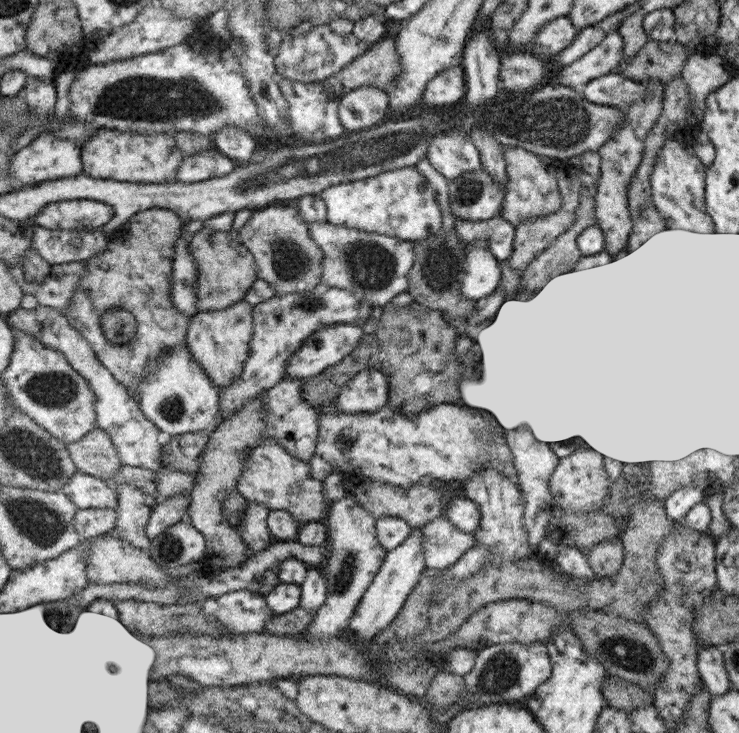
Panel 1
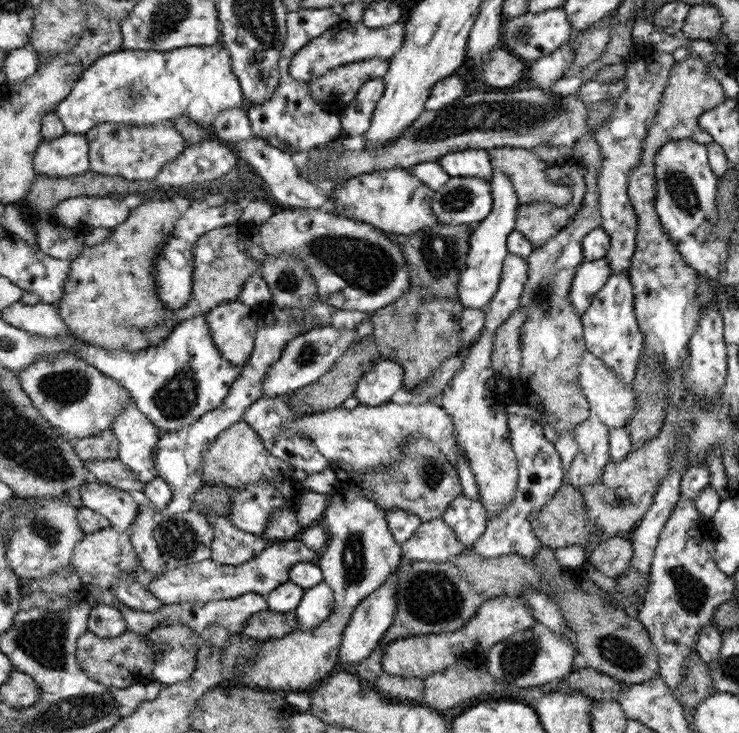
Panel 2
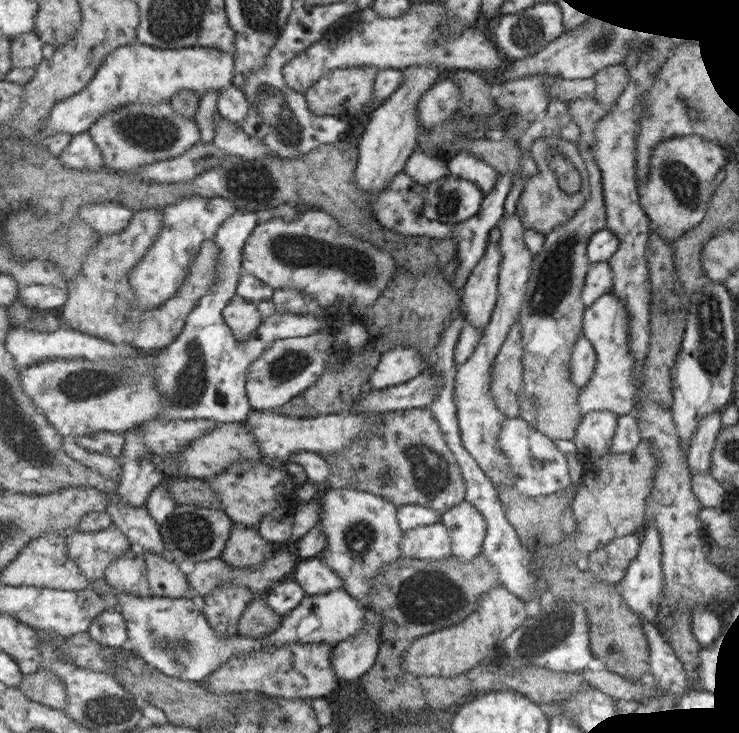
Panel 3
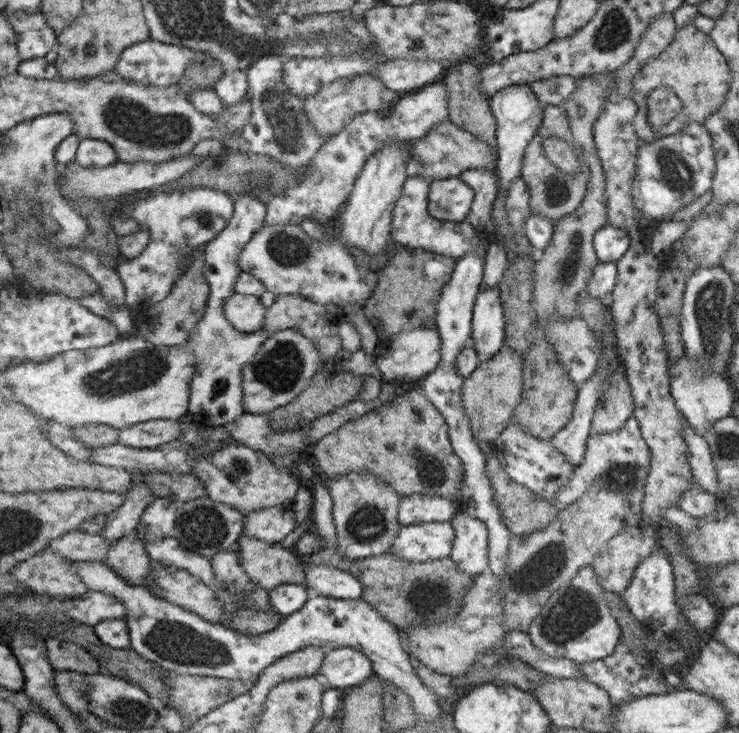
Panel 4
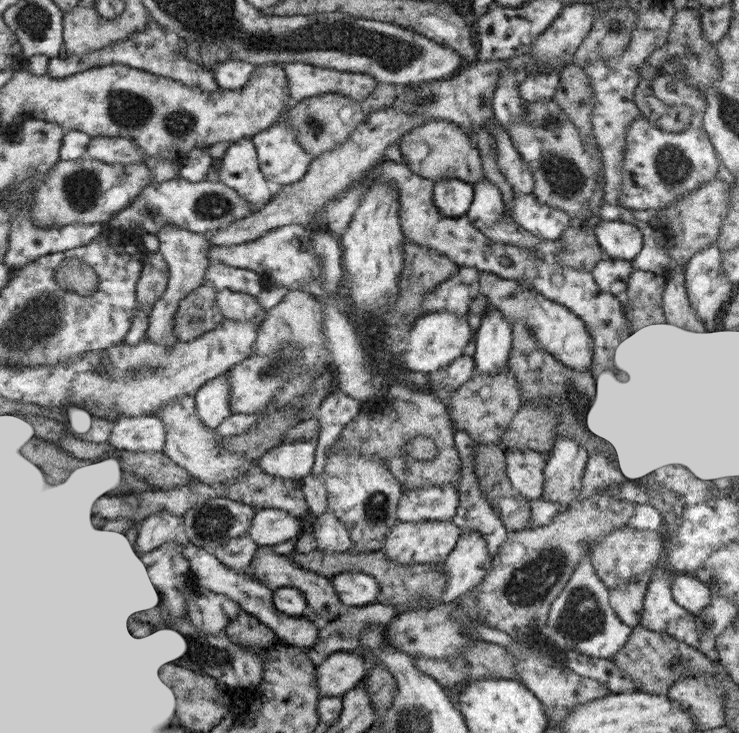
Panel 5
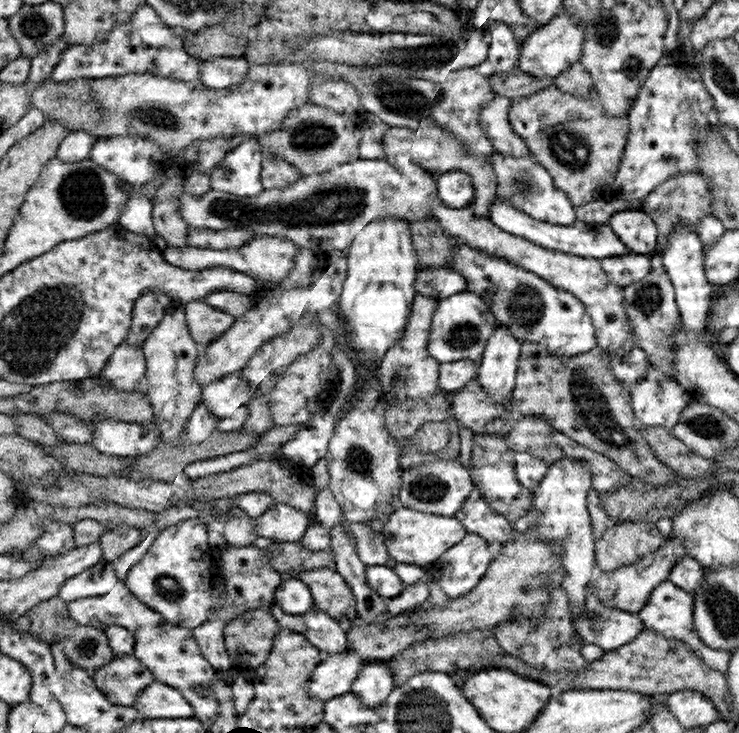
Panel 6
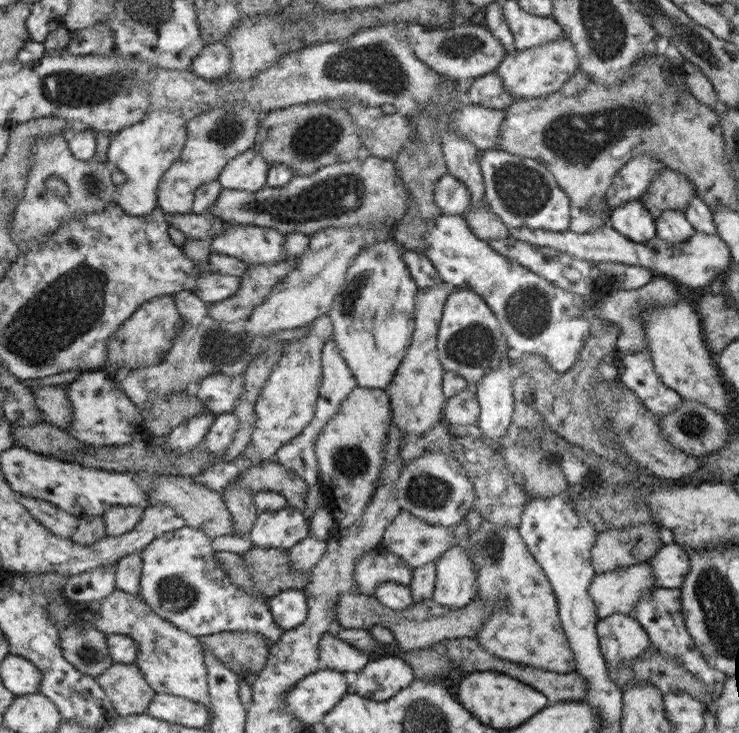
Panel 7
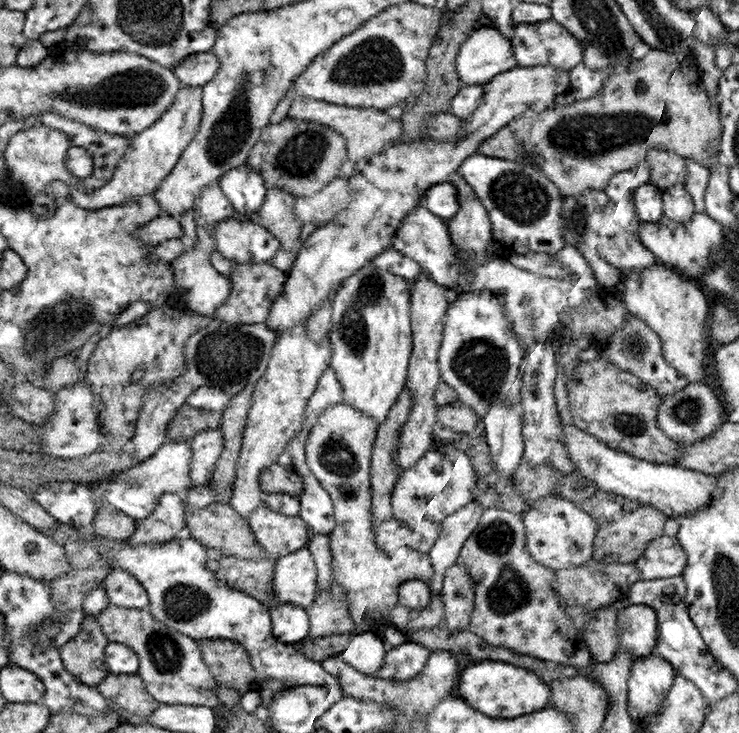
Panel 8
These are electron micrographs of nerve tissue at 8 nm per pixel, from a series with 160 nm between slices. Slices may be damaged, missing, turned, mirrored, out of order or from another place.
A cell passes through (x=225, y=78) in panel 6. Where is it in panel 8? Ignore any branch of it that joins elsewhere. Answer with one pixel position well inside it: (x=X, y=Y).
(x=196, y=71)

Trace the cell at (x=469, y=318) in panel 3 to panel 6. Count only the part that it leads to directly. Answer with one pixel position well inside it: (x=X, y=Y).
(x=497, y=372)

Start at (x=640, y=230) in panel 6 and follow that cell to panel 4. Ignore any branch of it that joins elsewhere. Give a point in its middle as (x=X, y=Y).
(x=611, y=244)

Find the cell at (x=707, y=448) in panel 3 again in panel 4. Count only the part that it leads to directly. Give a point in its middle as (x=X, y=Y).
(x=703, y=397)

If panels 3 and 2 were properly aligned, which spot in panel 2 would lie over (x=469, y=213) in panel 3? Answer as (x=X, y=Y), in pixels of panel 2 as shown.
(x=469, y=213)

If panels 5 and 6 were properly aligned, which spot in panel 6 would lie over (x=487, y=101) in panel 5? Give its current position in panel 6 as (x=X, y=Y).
(x=491, y=94)

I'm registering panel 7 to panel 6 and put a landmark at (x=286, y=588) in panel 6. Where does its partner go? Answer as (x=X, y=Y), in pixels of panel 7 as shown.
(x=282, y=595)

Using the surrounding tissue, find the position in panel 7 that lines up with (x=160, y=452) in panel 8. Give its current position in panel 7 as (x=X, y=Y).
(x=164, y=444)

